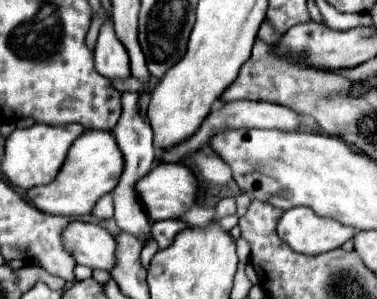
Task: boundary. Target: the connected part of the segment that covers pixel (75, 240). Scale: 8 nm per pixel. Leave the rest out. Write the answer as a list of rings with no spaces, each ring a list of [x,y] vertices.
[[[70,221],[62,229],[62,243],[80,265],[104,271],[114,267],[114,237],[100,225]]]

